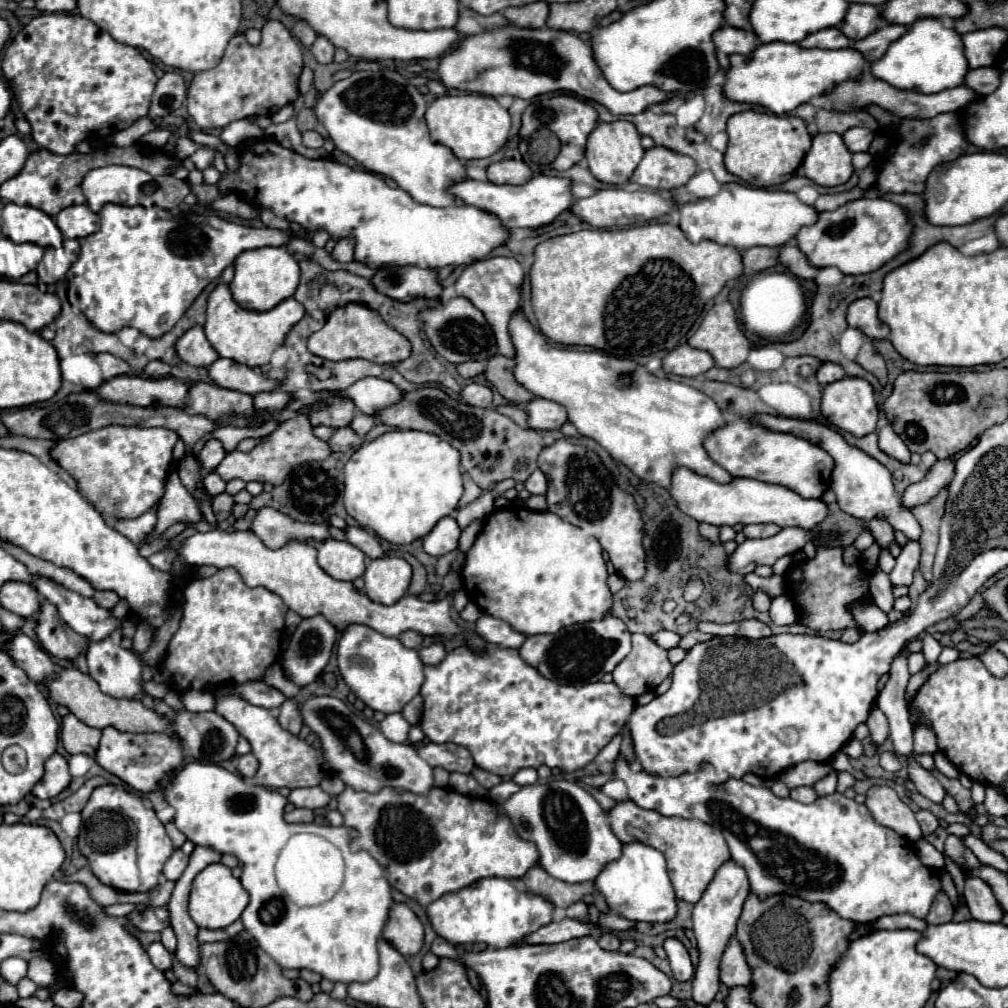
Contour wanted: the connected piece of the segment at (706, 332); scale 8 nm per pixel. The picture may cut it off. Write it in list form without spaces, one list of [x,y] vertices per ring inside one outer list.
[[[730,302],[714,304],[700,328],[688,338],[688,344],[692,348],[710,352],[720,368],[740,366],[750,352],[750,342],[742,334],[736,320],[736,310]]]

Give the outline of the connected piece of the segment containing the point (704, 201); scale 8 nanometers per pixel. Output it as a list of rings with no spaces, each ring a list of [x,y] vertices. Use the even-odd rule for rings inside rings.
[[[736,182],[722,184],[720,192],[712,198],[700,198],[696,202],[682,204],[678,212],[678,226],[690,242],[712,240],[736,250],[748,250],[754,246],[782,246],[790,242],[802,226],[814,224],[818,216],[812,206],[802,204],[792,192],[752,188]]]

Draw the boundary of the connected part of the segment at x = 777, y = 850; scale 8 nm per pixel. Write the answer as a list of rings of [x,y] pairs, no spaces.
[[[622,758],[616,760],[614,768],[614,776],[626,782],[630,800],[640,808],[656,810],[662,816],[696,818],[718,828],[728,842],[732,860],[746,868],[750,892],[760,900],[776,894],[798,896],[806,902],[822,902],[840,918],[856,924],[874,922],[886,914],[912,914],[916,918],[926,918],[934,896],[938,890],[942,890],[938,874],[918,860],[912,842],[896,832],[890,832],[890,828],[882,828],[882,824],[870,816],[870,810],[864,804],[856,804],[840,792],[822,796],[812,804],[802,804],[790,798],[778,798],[770,788],[750,786],[744,780],[728,780],[722,786],[714,786],[708,782],[708,774],[710,768],[702,766],[698,772],[660,778],[646,772],[632,772]]]

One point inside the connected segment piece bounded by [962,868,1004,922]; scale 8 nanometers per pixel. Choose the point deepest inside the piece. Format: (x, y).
(979, 897)

